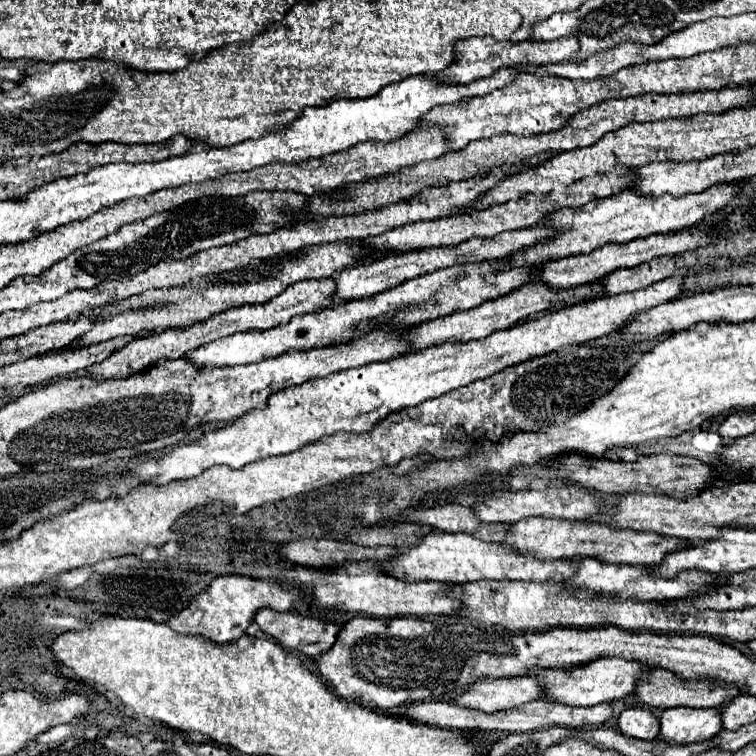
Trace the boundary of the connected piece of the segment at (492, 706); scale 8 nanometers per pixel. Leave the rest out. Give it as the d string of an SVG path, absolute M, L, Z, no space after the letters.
M501 677L501 679L479 679L467 693L455 699L457 705L481 709L485 713L507 711L521 707L529 701L543 697L545 689L535 677Z

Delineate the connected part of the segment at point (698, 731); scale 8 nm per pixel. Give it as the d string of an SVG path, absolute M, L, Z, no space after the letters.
M671 707L661 715L661 737L671 743L699 743L723 729L719 709Z

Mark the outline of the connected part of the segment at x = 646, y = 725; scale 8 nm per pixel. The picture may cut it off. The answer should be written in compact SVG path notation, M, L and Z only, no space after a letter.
M631 707L619 715L619 729L627 737L655 739L659 737L659 719L645 707Z

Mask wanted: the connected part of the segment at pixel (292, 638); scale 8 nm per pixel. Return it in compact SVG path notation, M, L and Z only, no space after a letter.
M259 609L253 621L279 645L291 651L299 651L307 657L319 657L331 649L339 633L335 623L305 617L295 611L279 613L273 609Z

